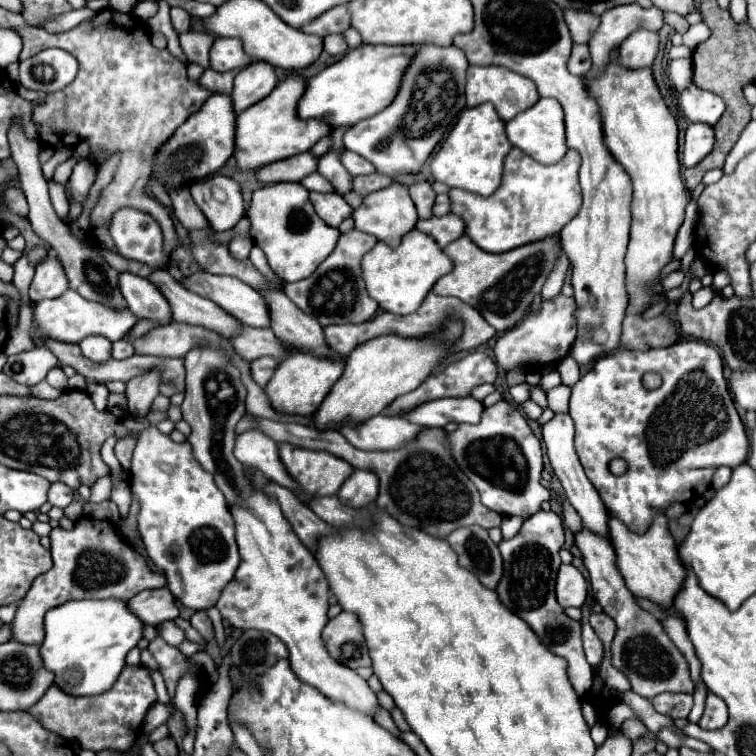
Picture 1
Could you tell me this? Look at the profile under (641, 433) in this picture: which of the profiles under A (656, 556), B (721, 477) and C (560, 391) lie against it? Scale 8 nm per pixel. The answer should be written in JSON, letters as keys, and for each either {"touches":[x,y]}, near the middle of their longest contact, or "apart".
{"A":{"touches":[632,529]},"B":{"touches":[716,469]},"C":{"touches":[569,399]}}

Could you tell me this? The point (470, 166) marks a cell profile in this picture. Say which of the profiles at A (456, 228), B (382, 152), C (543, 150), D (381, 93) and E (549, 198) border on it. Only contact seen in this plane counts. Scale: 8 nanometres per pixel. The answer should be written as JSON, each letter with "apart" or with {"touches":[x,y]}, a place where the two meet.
{"A":"apart","B":{"touches":[452,126]},"C":{"touches":[507,135]},"D":"apart","E":{"touches":[490,193]}}

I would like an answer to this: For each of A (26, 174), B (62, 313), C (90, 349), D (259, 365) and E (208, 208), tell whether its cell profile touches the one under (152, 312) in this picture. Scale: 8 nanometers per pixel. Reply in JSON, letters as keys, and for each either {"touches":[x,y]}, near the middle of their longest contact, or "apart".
{"A":{"touches":[121,291]},"B":{"touches":[132,314]},"C":"apart","D":"apart","E":"apart"}

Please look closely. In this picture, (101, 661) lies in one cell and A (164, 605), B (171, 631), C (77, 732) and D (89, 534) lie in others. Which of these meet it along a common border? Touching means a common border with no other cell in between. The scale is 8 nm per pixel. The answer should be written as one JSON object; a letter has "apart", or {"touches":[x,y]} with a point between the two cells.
{"A":{"touches":[133,614]},"B":"apart","C":{"touches":[92,695]},"D":{"touches":[71,600]}}

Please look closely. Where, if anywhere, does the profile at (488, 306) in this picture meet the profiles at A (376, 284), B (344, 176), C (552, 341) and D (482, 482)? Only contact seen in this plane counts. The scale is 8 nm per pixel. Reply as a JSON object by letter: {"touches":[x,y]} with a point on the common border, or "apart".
{"A":{"touches":[446,273]},"B":"apart","C":{"touches":[518,323]},"D":"apart"}

